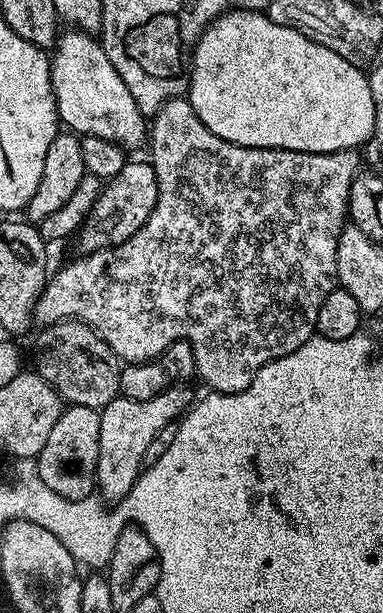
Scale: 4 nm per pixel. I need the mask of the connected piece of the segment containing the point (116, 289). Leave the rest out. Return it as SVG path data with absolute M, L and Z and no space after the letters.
M176 97L165 103L150 121L150 145L152 141L152 157L150 163L154 167L154 175L158 179L158 203L154 203L154 211L150 211L150 219L130 235L121 245L113 245L110 249L99 249L96 253L77 256L73 265L51 274L42 295L36 304L34 321L37 326L57 325L60 321L78 320L89 325L93 331L124 363L151 361L159 357L170 343L185 341L190 343L196 360L196 377L208 384L209 390L218 393L237 393L246 387L258 375L266 363L277 361L280 357L298 351L316 333L318 310L321 309L326 295L338 288L336 280L336 252L338 239L344 230L348 215L348 196L350 183L354 183L357 173L361 172L360 153L355 149L334 151L333 153L303 153L289 149L259 149L258 147L242 147L230 143L226 139L218 139L198 115L194 115L194 107L184 97Z

